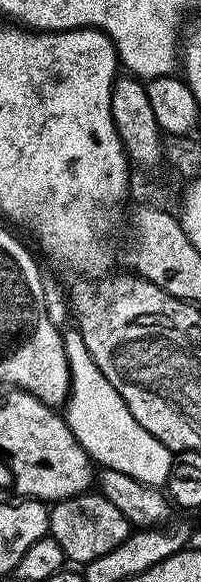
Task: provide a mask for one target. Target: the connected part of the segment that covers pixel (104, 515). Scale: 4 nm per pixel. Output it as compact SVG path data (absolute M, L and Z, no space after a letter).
M100 493L77 495L49 507L49 535L63 545L66 560L73 565L84 565L95 561L95 557L103 557L103 553L111 553L111 549L118 547L130 533L131 524L127 517L123 517L123 513Z

